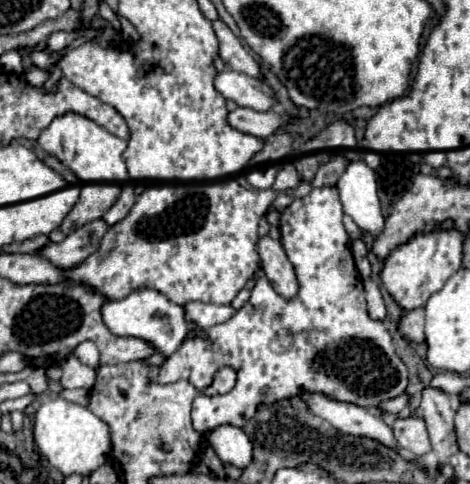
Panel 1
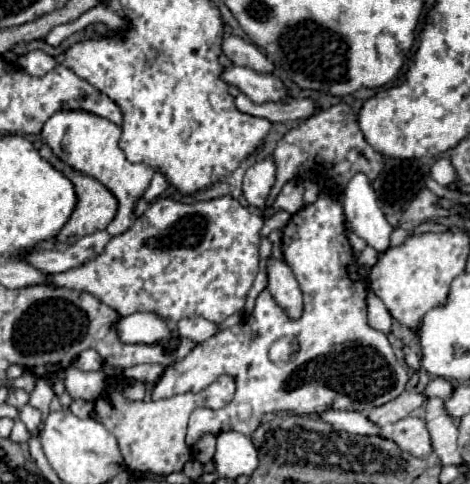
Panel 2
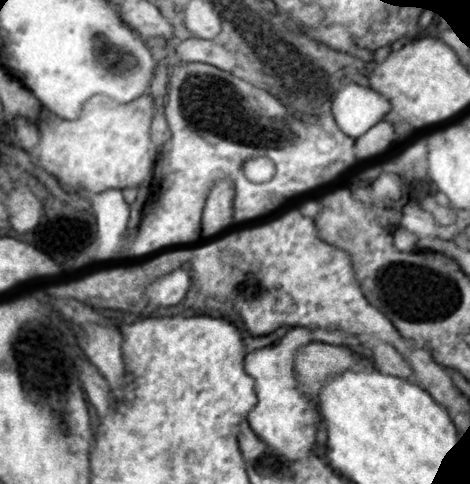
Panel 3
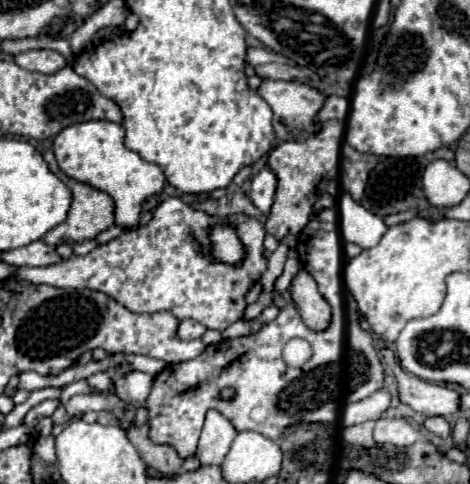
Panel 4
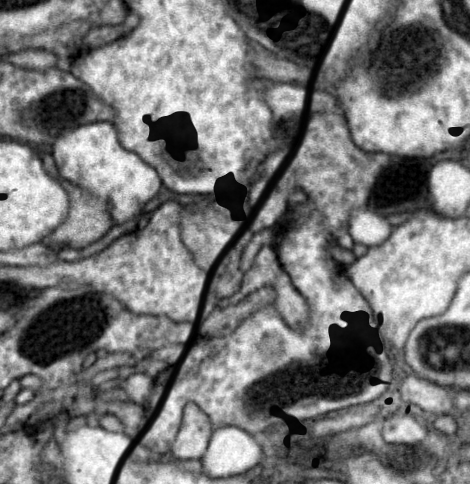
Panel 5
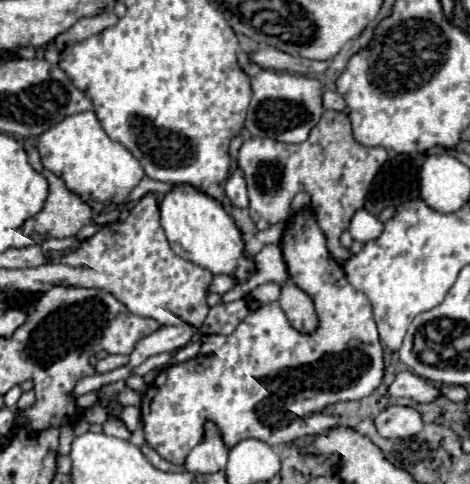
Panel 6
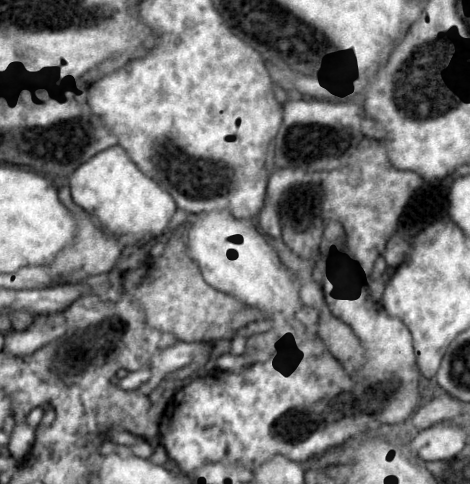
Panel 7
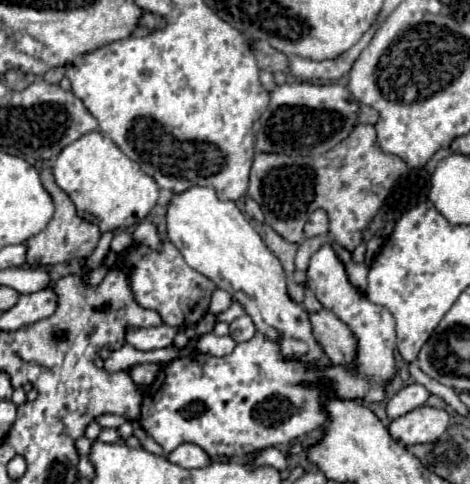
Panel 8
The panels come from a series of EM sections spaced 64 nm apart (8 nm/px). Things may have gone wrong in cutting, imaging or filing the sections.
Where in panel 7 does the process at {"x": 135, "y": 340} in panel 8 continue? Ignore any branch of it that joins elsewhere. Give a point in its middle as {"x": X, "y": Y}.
{"x": 168, "y": 361}

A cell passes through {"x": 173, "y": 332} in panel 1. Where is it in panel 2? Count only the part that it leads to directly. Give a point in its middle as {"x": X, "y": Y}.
{"x": 141, "y": 328}

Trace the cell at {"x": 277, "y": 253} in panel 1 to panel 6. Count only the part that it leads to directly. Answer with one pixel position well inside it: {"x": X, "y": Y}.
{"x": 300, "y": 309}

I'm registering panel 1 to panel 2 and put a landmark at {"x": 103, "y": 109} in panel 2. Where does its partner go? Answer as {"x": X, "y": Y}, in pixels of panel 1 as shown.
{"x": 104, "y": 121}

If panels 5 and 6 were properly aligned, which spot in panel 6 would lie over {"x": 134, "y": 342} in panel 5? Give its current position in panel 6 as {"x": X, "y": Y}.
{"x": 133, "y": 346}

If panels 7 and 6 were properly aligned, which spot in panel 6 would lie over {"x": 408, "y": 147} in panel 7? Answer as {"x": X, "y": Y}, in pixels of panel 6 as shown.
{"x": 378, "y": 123}

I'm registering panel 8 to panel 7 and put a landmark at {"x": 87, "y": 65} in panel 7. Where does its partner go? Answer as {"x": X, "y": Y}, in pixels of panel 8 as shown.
{"x": 72, "y": 46}

